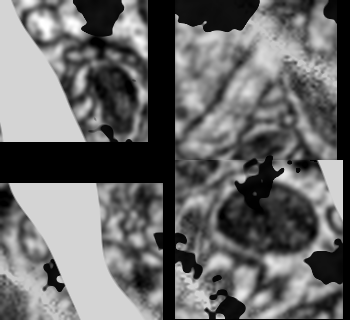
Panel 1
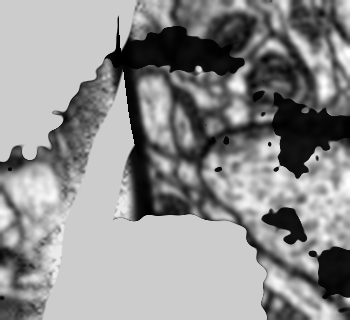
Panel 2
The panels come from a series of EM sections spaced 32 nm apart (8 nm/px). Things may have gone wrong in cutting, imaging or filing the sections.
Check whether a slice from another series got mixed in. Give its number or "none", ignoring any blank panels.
none

